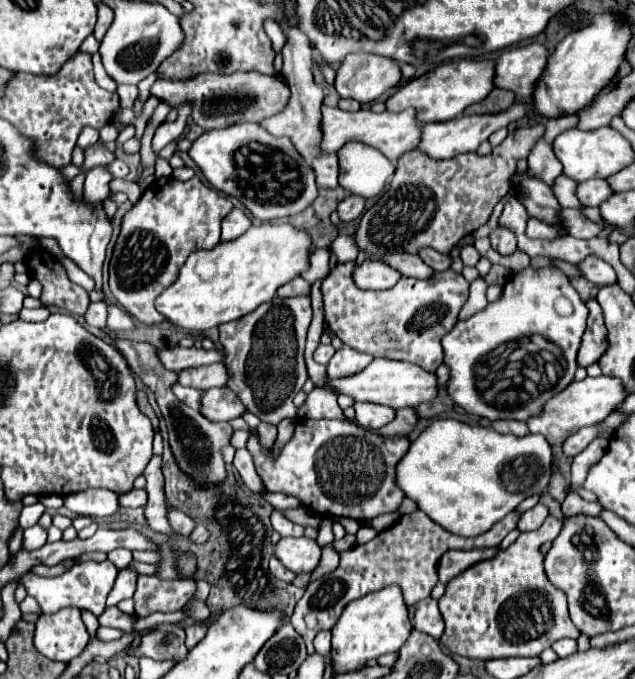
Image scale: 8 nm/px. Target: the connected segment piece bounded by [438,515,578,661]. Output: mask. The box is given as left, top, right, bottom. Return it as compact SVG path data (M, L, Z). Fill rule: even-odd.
M548 515L542 527L530 533L520 533L520 537L508 549L500 551L496 559L476 563L474 567L466 569L446 585L444 597L438 601L446 623L440 643L450 653L482 661L504 659L504 657L538 657L544 649L552 647L554 641L564 637L572 639L578 637L578 629L568 617L566 595L554 589L554 585L550 585L544 573L544 555L540 553L540 545L544 541L552 541L560 533L560 529L562 529L562 519Z

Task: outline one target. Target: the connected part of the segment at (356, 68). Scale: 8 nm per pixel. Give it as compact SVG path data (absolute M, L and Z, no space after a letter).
M350 53L336 69L334 89L340 99L368 103L378 99L386 89L396 87L402 79L396 61L370 53Z

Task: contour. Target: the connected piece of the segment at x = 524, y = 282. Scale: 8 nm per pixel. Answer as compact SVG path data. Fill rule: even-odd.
M532 267L524 269L520 275L512 275L504 285L504 293L498 301L488 303L484 311L474 313L466 321L458 321L450 333L442 339L444 349L444 363L450 369L448 379L448 395L450 399L466 409L472 415L486 417L490 421L498 419L518 419L528 421L530 417L542 413L546 401L566 389L578 367L576 353L580 347L580 339L586 329L588 307L580 299L578 291L570 285L568 277L560 269L540 269L534 271ZM540 335L546 341L556 343L562 349L564 357L564 371L562 377L556 381L556 391L540 391L538 383L532 383L516 373L516 383L510 381L508 391L486 391L486 375L490 385L490 353L510 341L520 341L522 337Z

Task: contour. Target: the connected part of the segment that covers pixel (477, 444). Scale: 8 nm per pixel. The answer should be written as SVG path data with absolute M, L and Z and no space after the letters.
M434 419L396 465L396 485L446 531L460 537L478 537L526 497L546 491L550 459L552 449L542 435L512 437L456 419Z

